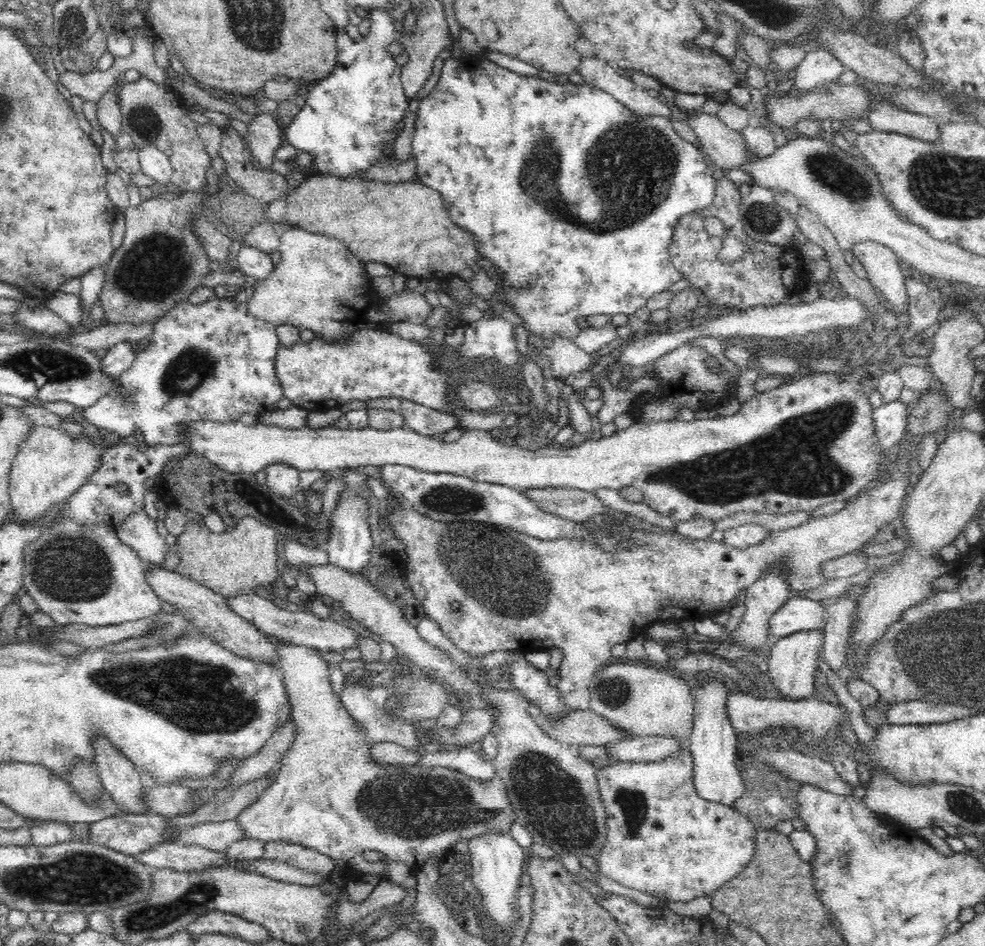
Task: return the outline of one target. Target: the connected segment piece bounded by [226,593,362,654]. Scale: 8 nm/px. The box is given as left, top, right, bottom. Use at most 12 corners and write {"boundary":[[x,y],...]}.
{"boundary":[[254,593],[226,599],[262,633],[342,654],[362,637]]}

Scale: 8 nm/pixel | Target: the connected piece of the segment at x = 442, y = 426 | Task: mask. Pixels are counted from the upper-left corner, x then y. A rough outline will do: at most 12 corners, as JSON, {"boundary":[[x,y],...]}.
{"boundary":[[398,397],[369,398],[365,409],[382,408],[404,417],[422,436],[458,426],[453,413]]}

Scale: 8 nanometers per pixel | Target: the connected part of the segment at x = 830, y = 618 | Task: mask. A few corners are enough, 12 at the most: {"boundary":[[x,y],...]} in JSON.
{"boundary":[[842,594],[827,609],[824,662],[841,675],[857,601]]}

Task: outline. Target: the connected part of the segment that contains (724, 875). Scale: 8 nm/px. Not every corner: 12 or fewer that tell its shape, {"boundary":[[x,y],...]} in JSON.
{"boundary":[[686,745],[596,779],[601,874],[652,896],[711,896],[757,829],[700,798]]}

